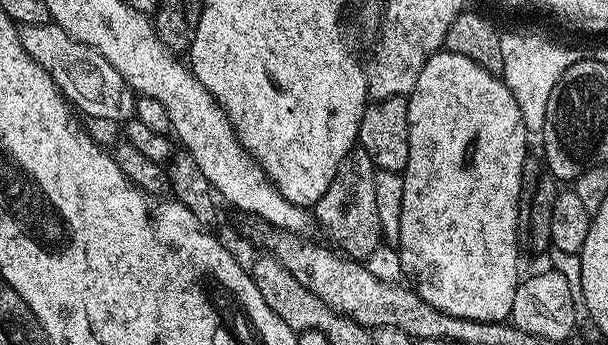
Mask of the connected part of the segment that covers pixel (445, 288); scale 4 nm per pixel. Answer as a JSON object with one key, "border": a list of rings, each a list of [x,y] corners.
{"border":[[[441,49],[429,61],[425,61],[425,69],[421,69],[421,77],[417,77],[417,85],[413,85],[407,99],[409,113],[409,161],[401,172],[403,176],[403,196],[401,197],[401,221],[397,250],[401,257],[403,274],[413,284],[414,290],[429,305],[439,311],[449,313],[458,319],[472,319],[482,323],[501,323],[510,320],[513,309],[515,290],[519,288],[519,242],[521,236],[517,229],[518,194],[521,193],[522,163],[529,154],[527,139],[529,132],[525,129],[525,121],[521,121],[521,109],[517,109],[517,101],[513,101],[513,93],[503,84],[502,78],[490,75],[481,65],[469,61],[469,57],[461,57],[457,53]]]}

